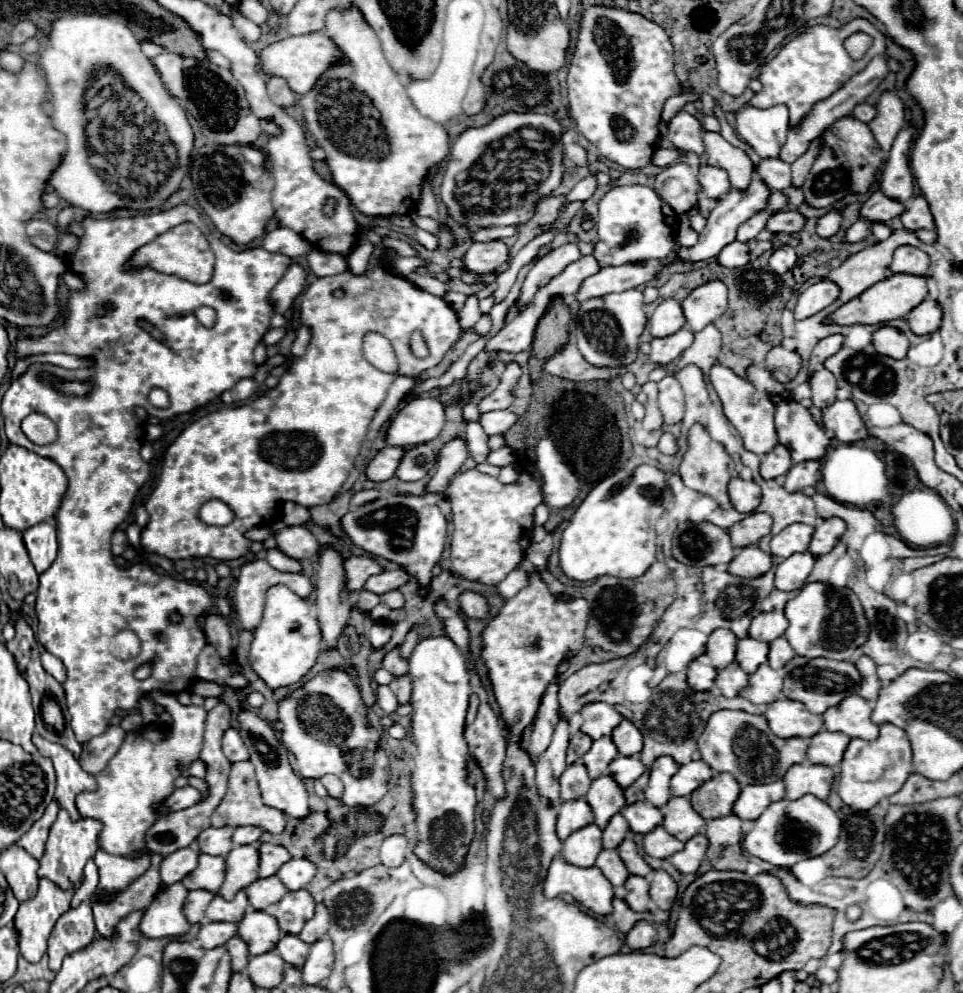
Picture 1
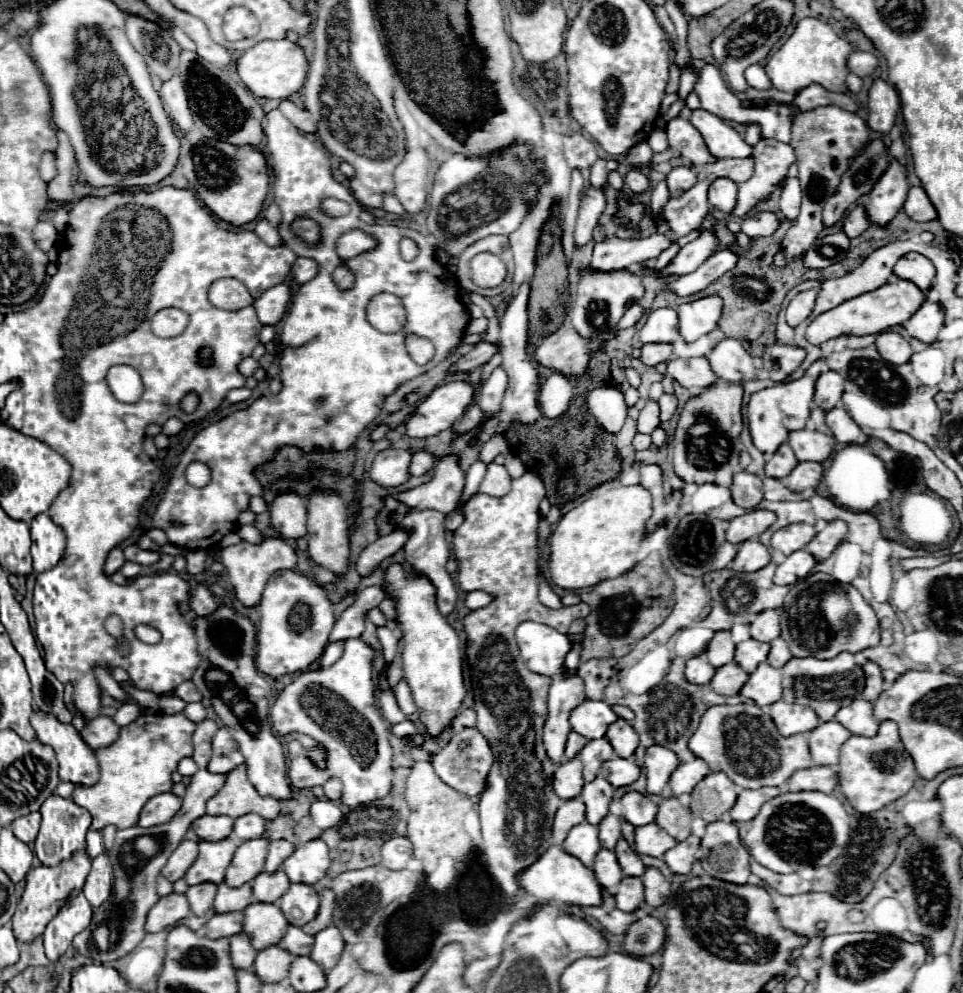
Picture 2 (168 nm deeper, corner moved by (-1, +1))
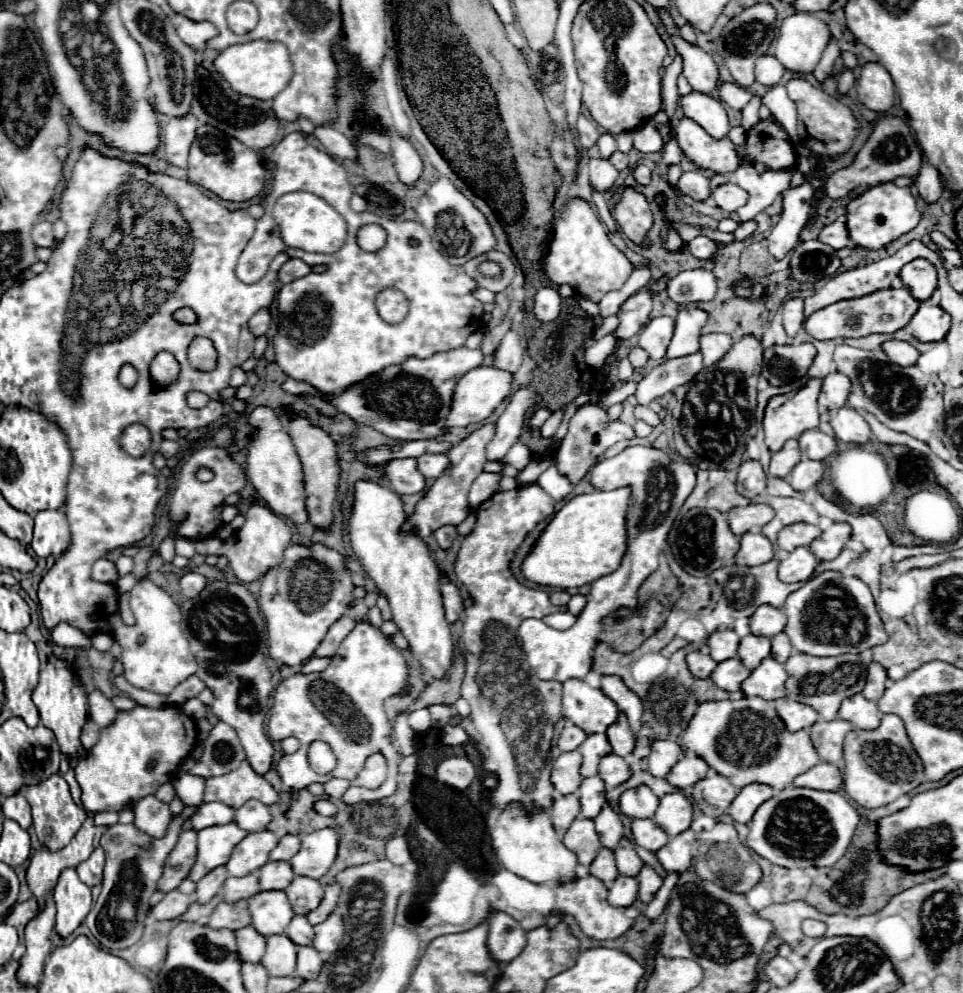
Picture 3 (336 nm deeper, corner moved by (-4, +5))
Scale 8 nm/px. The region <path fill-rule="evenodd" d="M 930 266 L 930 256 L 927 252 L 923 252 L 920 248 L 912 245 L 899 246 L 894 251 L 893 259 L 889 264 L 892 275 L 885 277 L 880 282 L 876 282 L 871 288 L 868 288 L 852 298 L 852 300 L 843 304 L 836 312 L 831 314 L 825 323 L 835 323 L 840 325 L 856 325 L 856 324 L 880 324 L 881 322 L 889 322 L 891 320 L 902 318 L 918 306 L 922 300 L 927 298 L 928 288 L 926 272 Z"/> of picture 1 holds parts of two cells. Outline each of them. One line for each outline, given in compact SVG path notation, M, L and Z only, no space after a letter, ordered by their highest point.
M903 245L894 251L888 270L891 270L892 273L925 276L928 272L928 266L930 266L930 256L927 252L912 245Z
M892 273L891 276L886 276L880 282L876 282L871 288L864 290L860 296L856 296L856 298L852 298L846 304L843 304L842 307L838 308L836 312L827 318L825 323L835 323L836 325L875 325L897 318L904 319L904 316L912 308L915 308L922 300L927 298L926 278L915 274Z

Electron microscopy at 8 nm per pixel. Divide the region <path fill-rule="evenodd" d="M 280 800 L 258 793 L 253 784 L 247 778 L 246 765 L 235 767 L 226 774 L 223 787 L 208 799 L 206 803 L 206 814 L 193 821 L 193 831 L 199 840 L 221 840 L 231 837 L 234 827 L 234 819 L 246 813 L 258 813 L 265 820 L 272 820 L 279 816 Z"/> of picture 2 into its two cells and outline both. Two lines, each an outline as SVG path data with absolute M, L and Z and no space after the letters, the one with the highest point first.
M244 764L226 774L223 787L206 803L206 814L228 815L233 820L246 813L258 813L265 820L272 820L279 812L280 800L258 793L247 778Z
M205 814L195 819L190 827L199 840L221 840L231 837L234 820L228 815Z

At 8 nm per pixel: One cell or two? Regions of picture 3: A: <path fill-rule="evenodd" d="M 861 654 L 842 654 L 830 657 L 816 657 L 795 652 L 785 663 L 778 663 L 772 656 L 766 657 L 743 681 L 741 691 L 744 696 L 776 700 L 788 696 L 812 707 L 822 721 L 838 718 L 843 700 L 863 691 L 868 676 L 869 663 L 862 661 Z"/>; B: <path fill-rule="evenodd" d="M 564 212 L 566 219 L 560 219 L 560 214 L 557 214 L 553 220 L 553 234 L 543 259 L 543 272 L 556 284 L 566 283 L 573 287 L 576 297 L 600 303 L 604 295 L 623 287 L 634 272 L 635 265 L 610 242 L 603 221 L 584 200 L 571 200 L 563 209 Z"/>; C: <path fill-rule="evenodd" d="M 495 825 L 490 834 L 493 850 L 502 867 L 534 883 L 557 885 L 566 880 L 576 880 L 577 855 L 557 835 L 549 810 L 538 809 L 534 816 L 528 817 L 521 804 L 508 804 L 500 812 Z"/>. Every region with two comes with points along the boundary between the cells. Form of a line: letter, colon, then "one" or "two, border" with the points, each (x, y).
A: two, border (783, 663), (787, 673), (787, 679), (784, 683), (786, 695)
B: one
C: one

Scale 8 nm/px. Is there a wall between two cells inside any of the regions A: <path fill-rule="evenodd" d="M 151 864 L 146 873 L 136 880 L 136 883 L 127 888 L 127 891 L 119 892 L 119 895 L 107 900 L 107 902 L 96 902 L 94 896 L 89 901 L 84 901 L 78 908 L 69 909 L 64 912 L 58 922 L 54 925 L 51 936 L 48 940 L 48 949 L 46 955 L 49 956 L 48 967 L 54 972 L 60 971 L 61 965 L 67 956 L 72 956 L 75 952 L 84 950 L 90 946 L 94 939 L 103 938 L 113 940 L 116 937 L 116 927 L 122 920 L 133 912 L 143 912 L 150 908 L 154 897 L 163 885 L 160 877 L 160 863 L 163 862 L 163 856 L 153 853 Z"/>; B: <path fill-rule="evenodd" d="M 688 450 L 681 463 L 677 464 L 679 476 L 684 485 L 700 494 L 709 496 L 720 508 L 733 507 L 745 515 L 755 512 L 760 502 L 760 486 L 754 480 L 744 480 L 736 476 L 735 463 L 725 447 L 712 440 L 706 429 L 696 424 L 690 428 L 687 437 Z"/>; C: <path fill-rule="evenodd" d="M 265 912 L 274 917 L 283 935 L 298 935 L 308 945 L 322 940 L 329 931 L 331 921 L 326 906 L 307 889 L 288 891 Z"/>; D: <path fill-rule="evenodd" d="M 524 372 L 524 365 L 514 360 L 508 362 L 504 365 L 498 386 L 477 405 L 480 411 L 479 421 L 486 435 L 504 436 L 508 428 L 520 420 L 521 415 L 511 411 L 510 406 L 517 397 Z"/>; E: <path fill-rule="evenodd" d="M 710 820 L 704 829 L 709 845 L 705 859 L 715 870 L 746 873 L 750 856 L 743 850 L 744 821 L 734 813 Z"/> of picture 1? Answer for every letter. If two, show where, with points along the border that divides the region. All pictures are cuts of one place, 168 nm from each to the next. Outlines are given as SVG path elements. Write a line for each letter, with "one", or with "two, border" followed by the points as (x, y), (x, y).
A: two, border (89, 900), (93, 918), (97, 936)
B: two, border (735, 476), (726, 486), (727, 496), (732, 506)
C: two, border (316, 900), (312, 917), (296, 934)
D: two, border (509, 409), (492, 409), (480, 413)
E: one

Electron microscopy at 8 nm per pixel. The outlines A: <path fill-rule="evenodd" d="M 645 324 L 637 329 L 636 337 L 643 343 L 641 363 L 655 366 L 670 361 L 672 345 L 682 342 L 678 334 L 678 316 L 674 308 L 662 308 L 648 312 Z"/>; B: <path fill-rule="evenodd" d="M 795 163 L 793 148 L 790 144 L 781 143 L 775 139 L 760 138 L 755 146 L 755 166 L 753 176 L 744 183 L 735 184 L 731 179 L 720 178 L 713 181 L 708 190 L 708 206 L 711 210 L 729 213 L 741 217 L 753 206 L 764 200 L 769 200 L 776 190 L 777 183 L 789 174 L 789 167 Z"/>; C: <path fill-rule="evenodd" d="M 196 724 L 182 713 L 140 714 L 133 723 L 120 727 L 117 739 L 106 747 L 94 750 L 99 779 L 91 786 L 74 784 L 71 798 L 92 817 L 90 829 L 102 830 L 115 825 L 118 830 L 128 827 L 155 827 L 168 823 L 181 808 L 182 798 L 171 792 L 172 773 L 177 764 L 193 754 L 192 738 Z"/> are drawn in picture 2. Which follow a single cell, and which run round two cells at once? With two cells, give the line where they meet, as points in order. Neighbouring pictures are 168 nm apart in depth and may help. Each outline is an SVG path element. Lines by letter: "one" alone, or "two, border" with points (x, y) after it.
A: two, border (643, 344), (658, 342), (671, 346)
B: two, border (738, 184), (736, 204), (732, 213)
C: two, border (169, 792), (160, 792), (153, 796), (140, 809), (136, 824)

